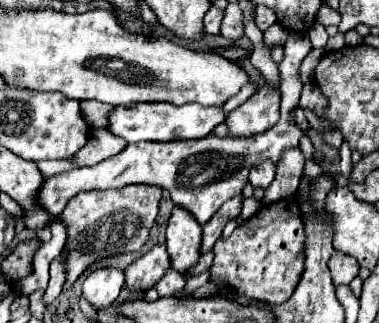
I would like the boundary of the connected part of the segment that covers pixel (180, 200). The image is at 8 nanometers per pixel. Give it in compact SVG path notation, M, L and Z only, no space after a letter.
M288 34L284 44L284 58L278 64L280 70L280 92L282 106L280 120L276 126L262 134L254 134L248 138L220 138L210 134L210 138L202 138L198 142L136 142L128 144L120 154L88 168L74 168L70 172L62 172L52 176L42 186L42 202L52 216L60 214L66 204L84 190L108 190L108 188L124 188L130 184L154 184L166 188L176 206L188 210L200 226L204 226L216 210L228 200L242 194L242 186L248 180L248 172L262 158L270 158L278 162L282 150L290 146L298 146L302 136L300 126L294 122L294 110L298 108L298 98L302 90L300 80L300 62L312 50L308 34Z

